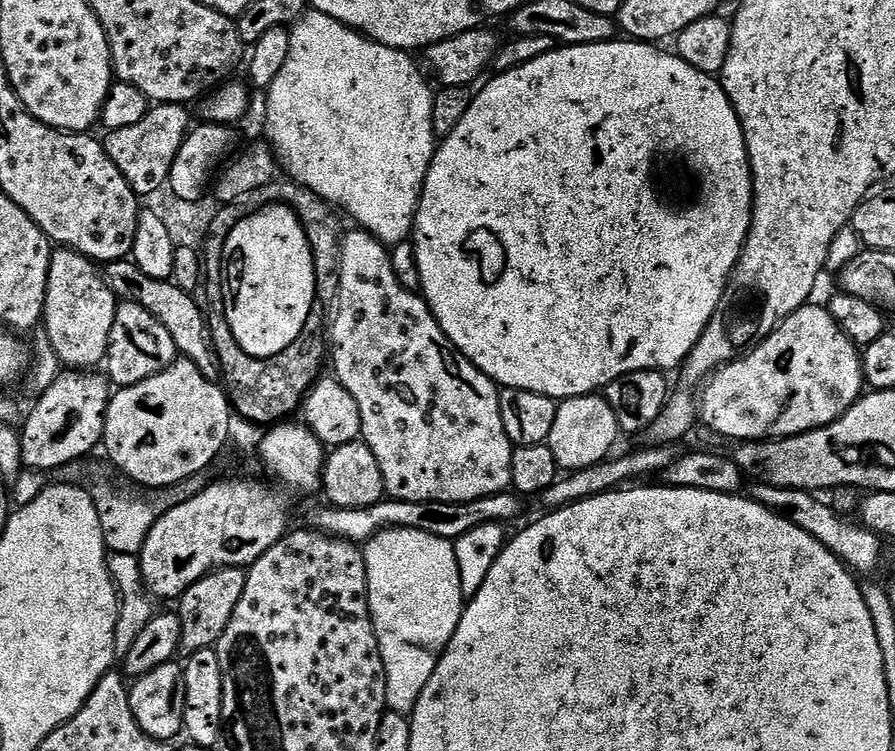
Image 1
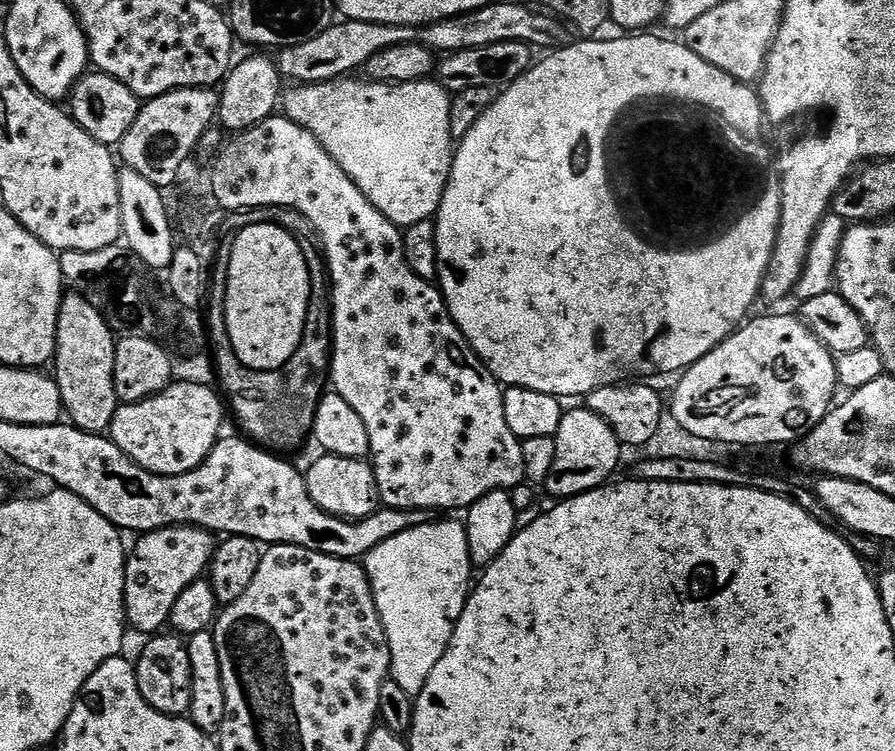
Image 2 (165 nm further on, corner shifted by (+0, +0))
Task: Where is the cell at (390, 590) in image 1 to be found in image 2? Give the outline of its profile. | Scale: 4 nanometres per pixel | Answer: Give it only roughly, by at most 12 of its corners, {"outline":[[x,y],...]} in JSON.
{"outline":[[459,519],[363,557],[415,698],[450,646],[474,565]]}

